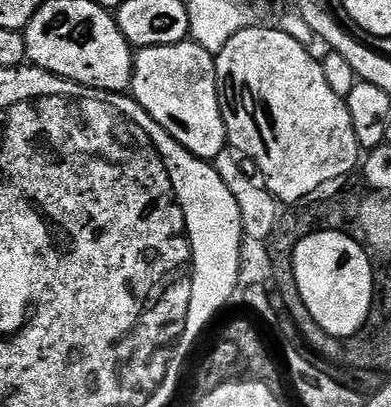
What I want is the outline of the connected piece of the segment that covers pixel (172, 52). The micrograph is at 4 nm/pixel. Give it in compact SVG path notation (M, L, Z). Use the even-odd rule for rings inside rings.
M191 39L171 45L138 49L134 55L134 74L129 87L134 100L140 103L140 107L144 107L144 111L148 111L148 115L152 115L152 119L156 119L156 123L160 123L160 127L164 127L164 131L168 131L168 135L172 135L172 139L176 139L176 143L208 162L213 162L214 157L220 155L220 151L228 145L218 98L214 58L215 54L209 53Z

